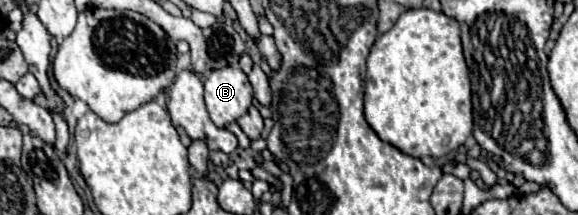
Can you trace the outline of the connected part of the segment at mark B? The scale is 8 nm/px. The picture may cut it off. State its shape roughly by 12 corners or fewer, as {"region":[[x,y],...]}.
{"region":[[241,68],[213,70],[205,104],[223,128],[247,114],[253,88]]}

